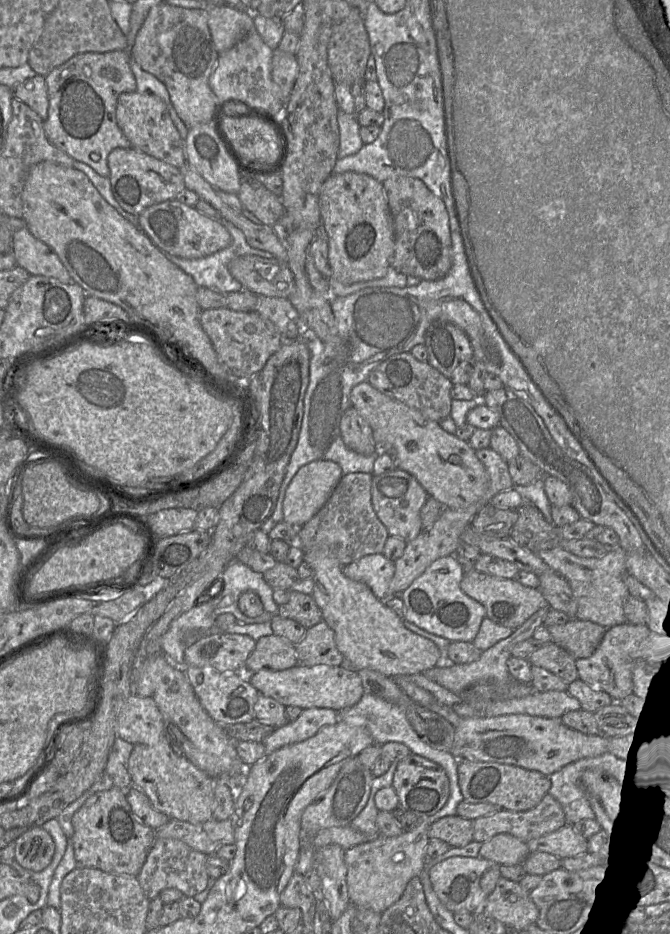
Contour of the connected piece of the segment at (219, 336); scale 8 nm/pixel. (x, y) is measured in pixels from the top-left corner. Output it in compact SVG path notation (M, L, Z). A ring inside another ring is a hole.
M227 307L210 308L201 311L199 320L220 361L230 369L234 377L246 380L264 367L284 341L275 325L256 311L238 312Z

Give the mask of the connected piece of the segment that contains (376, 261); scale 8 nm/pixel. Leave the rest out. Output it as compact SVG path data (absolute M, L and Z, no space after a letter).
M332 173L320 189L319 209L332 270L328 280L353 284L385 276L392 266L395 237L383 184L367 174Z

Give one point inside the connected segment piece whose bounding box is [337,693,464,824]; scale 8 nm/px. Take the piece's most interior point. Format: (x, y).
(385, 722)

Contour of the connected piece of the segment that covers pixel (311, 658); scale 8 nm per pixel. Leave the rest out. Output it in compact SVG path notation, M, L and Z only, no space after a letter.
M324 620L307 628L304 637L296 644L296 651L298 663L308 666L349 666L337 648L334 631Z

